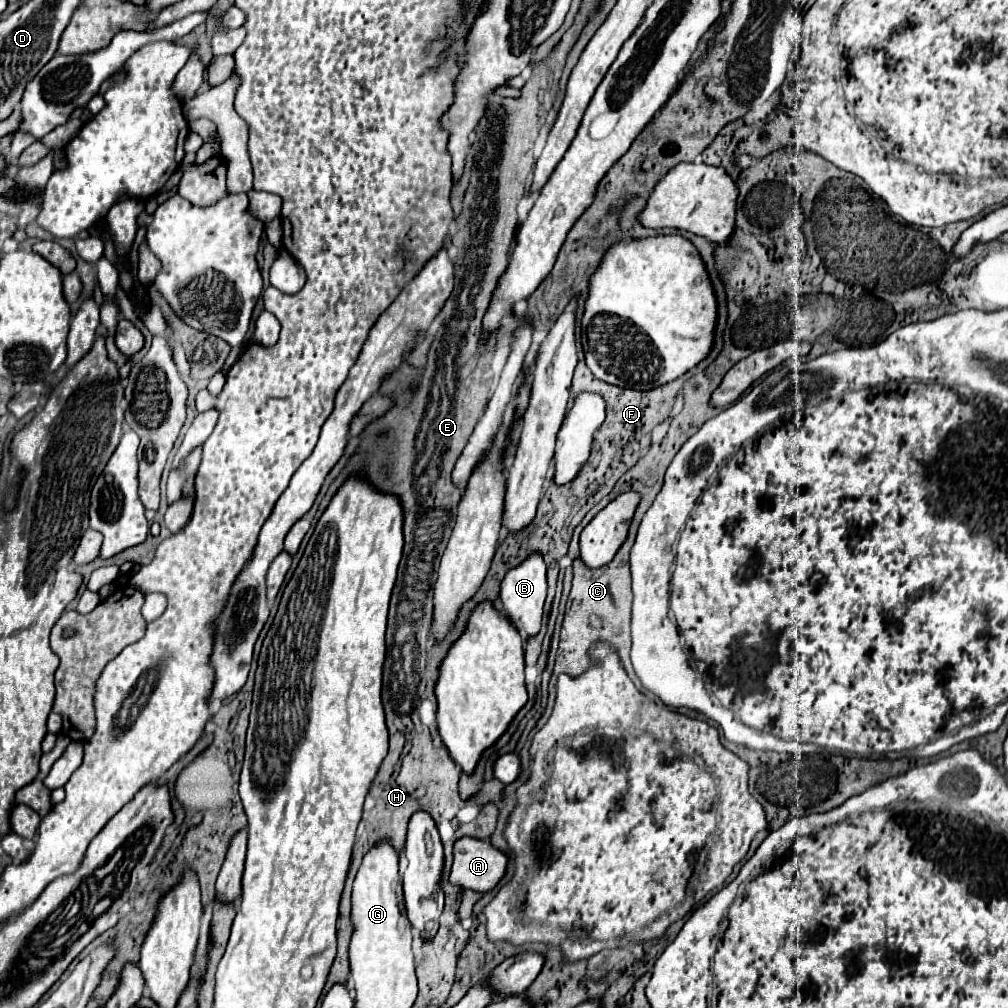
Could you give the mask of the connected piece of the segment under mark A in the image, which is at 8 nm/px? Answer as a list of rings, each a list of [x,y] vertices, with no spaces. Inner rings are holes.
[[[459,838],[453,844],[453,866],[449,882],[463,890],[489,892],[503,878],[507,856],[485,840]]]

